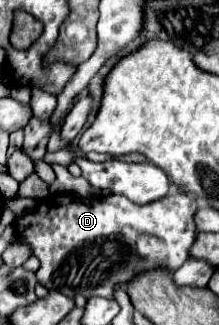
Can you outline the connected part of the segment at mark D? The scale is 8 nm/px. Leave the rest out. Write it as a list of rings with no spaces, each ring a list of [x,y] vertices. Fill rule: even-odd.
[[[170,193],[158,201],[146,205],[134,205],[124,195],[108,195],[108,197],[80,197],[80,195],[50,195],[42,199],[34,211],[26,213],[20,219],[18,237],[26,237],[32,245],[34,255],[40,259],[40,269],[36,271],[38,281],[48,291],[62,291],[62,295],[74,297],[76,293],[90,297],[106,297],[114,299],[114,291],[136,279],[136,275],[152,269],[176,271],[186,259],[188,249],[196,235],[194,215],[196,199],[184,193]]]

